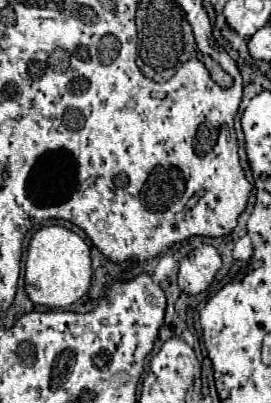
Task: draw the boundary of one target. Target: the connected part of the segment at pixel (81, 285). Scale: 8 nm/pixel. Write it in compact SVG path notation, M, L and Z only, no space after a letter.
M44 226L32 236L28 244L24 282L26 294L34 304L50 308L70 306L88 292L90 280L92 280L90 248L78 234L62 226Z

